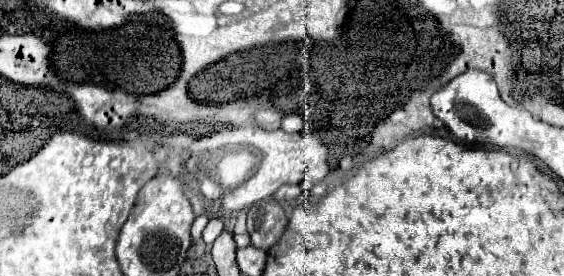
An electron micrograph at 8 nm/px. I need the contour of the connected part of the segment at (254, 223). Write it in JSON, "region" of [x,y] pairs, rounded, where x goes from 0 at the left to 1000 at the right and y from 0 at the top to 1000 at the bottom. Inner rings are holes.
{"region":[[[488,725],[456,732],[438,768],[438,841],[445,855],[445,884],[463,906],[477,906],[495,870],[505,819],[509,783]]]}

